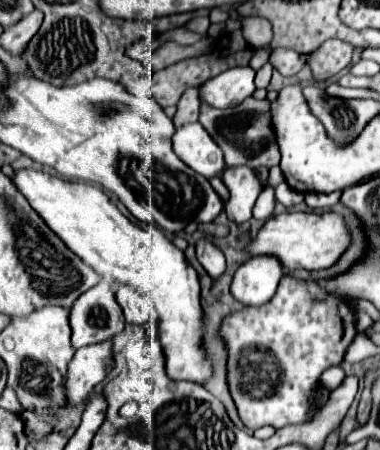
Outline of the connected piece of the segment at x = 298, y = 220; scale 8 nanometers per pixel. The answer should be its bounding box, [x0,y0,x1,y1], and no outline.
[246,213,348,269]

